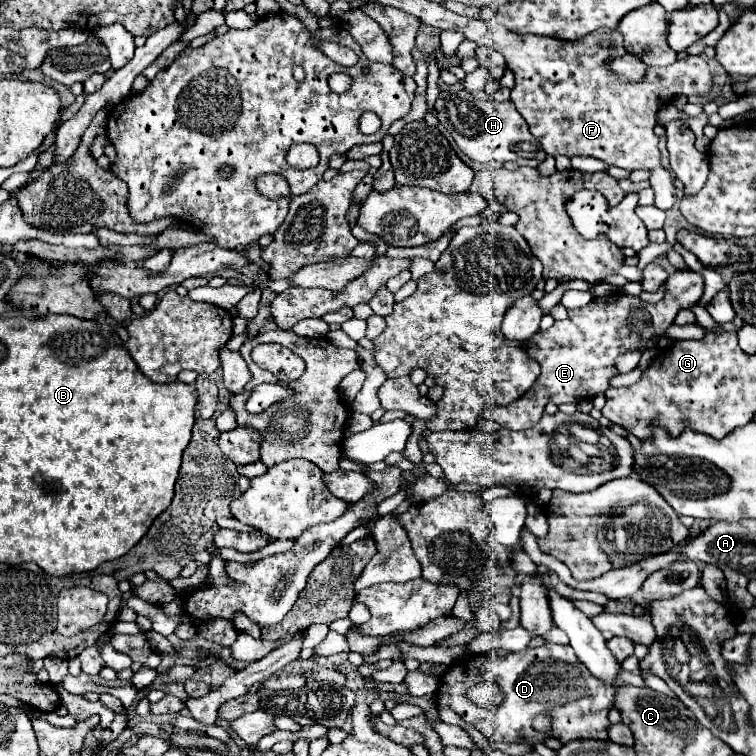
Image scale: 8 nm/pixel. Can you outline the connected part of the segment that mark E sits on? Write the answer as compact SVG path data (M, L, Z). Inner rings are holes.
M688 269L688 271L676 271L674 275L670 275L670 287L668 287L664 299L656 305L644 303L644 301L640 301L640 297L634 297L634 295L612 293L612 299L610 297L592 299L586 307L570 310L567 319L555 321L548 331L538 331L530 339L528 355L532 355L532 359L536 359L542 367L542 373L538 377L536 385L526 395L516 399L516 403L510 403L510 405L504 405L504 407L486 407L484 413L480 415L480 419L494 419L504 429L514 429L514 431L516 429L528 429L528 427L534 427L540 421L540 417L544 415L544 407L550 401L558 405L558 403L580 403L584 399L594 399L596 395L604 393L610 387L610 379L618 375L616 359L622 353L634 351L642 343L648 343L648 341L660 337L674 323L676 313L684 307L692 307L696 303L696 299L702 297L702 293L704 293L702 273Z

